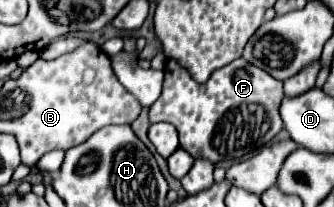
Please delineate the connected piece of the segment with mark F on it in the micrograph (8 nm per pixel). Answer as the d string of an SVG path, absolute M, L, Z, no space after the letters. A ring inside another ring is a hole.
M170 58L164 66L162 94L150 106L148 120L150 124L174 124L180 136L180 148L184 148L192 158L218 164L220 160L244 158L246 154L268 144L284 128L280 118L282 98L282 82L274 80L244 58L216 70L206 84L194 82L190 72Z

